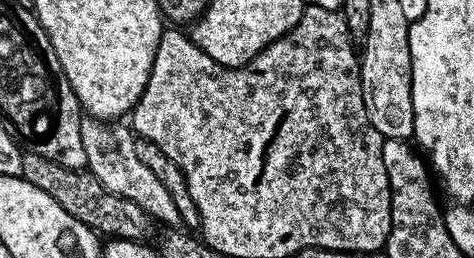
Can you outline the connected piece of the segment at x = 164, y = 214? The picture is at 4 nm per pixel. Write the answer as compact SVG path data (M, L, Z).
M85 119L81 122L81 134L83 135L83 151L87 151L87 169L93 176L107 187L115 195L123 199L131 199L150 218L153 217L165 227L177 227L182 224L182 210L177 208L177 201L169 194L167 187L163 187L161 180L151 171L151 167L146 167L135 155L133 146L135 137L128 128L108 129L108 124L97 119Z

